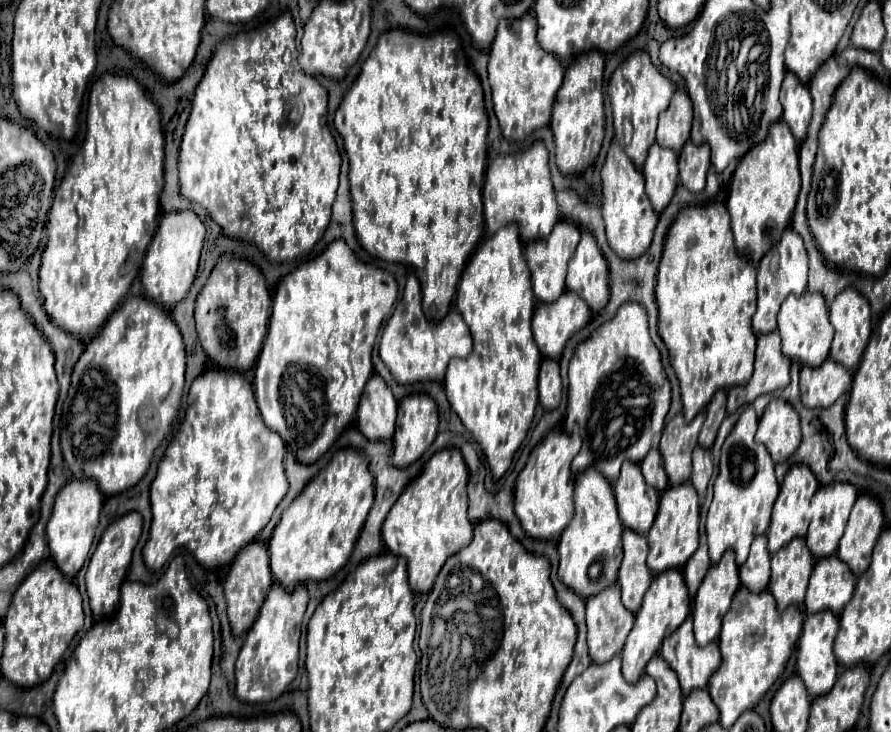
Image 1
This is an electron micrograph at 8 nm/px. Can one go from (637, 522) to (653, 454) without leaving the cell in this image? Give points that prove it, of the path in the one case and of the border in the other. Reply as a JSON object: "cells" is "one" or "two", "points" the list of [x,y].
{"cells":"two","points":[[640,465],[640,471],[642,471],[643,476],[647,481],[647,484],[650,484],[653,488],[655,488],[655,490],[658,490],[660,493]]}

